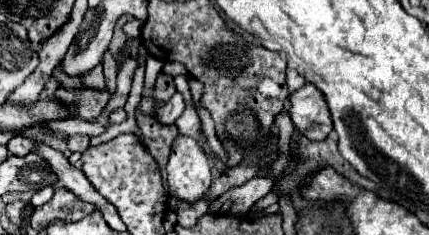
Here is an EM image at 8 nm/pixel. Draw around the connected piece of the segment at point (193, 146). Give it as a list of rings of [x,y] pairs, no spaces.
[[[178,135],[174,139],[166,171],[170,195],[188,203],[204,197],[212,183],[208,157],[196,139],[188,135]]]

